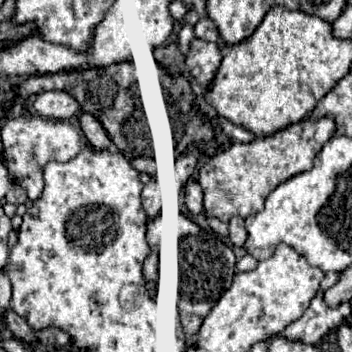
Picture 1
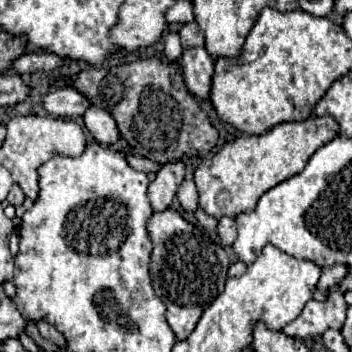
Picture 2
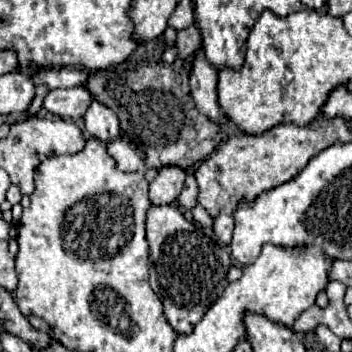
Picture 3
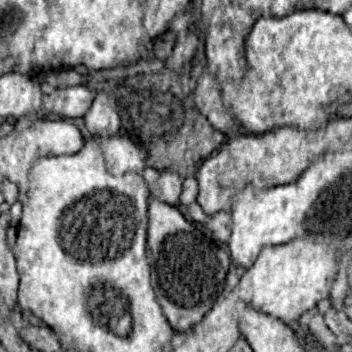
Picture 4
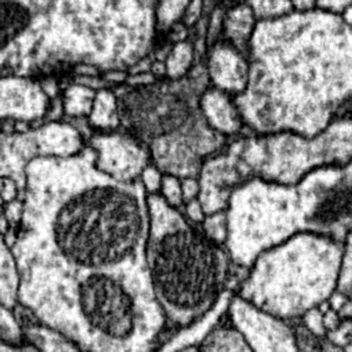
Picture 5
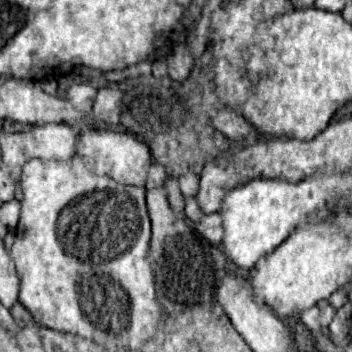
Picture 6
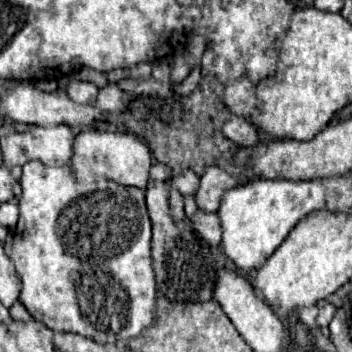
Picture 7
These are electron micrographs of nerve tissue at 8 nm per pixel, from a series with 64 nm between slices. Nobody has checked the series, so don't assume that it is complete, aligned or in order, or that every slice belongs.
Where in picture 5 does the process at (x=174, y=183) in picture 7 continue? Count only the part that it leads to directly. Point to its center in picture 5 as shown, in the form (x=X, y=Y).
(x=190, y=186)

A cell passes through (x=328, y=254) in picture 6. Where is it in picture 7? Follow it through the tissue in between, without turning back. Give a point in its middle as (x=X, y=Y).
(x=326, y=250)

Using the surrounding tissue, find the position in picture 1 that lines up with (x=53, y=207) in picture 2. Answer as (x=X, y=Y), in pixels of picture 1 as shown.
(x=50, y=207)

